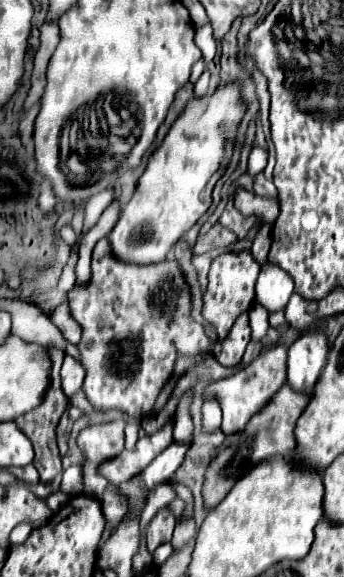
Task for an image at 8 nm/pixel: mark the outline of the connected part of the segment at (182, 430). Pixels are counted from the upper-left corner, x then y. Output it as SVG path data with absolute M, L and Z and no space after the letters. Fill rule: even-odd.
M187 391L181 398L176 414L173 430L173 439L178 442L187 441L194 432L194 424L189 413L189 406L192 402L192 391Z

